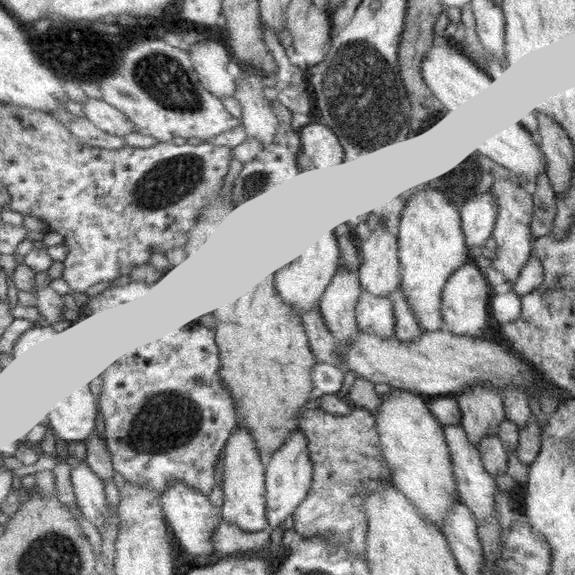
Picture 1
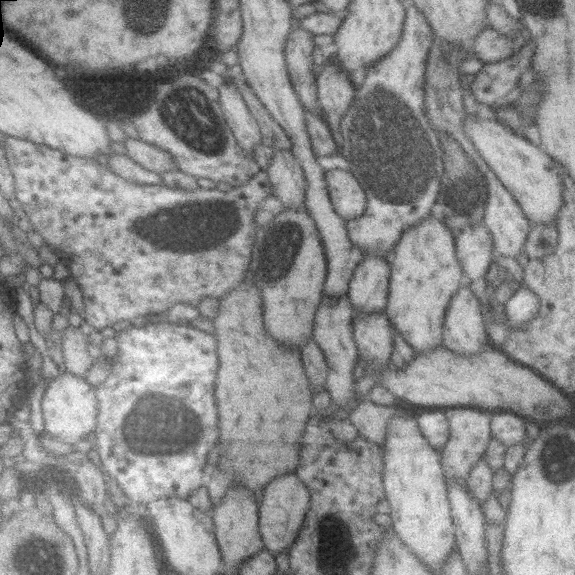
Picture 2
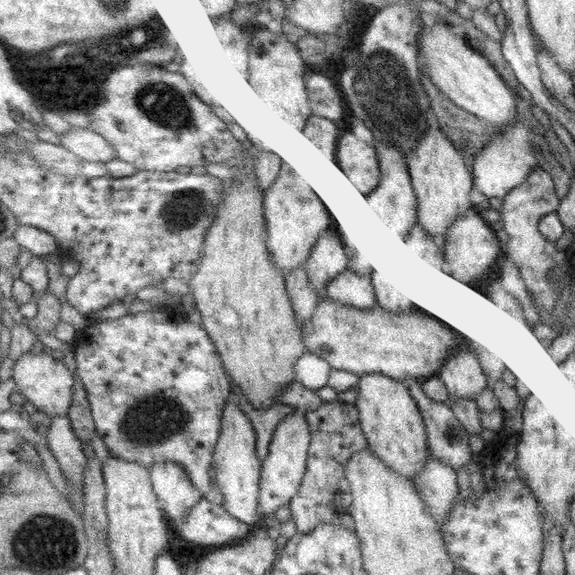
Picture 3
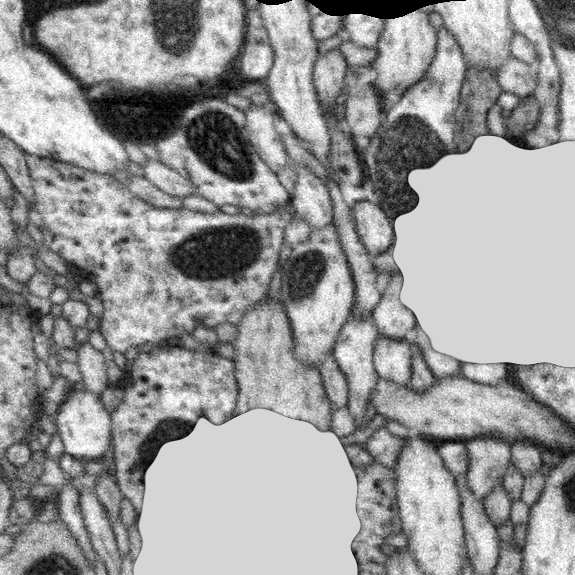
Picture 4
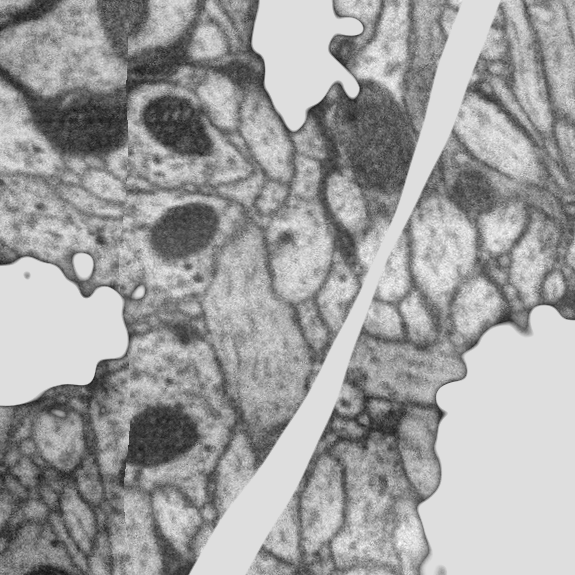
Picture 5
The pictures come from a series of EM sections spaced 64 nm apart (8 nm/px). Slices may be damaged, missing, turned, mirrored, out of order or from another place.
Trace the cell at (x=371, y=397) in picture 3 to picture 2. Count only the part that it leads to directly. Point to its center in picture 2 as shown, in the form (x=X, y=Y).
(x=415, y=484)

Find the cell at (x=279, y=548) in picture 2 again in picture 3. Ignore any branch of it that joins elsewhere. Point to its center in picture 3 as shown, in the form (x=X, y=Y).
(x=282, y=474)

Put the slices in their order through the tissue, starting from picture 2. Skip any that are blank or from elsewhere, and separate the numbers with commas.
2, 4, 1, 5, 3

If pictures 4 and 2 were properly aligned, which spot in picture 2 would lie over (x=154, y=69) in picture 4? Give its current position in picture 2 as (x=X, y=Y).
(x=124, y=45)

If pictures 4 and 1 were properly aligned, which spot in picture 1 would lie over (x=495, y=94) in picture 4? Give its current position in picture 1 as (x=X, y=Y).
(x=437, y=10)

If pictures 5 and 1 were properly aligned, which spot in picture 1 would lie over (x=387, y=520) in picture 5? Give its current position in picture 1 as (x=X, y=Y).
(x=354, y=485)

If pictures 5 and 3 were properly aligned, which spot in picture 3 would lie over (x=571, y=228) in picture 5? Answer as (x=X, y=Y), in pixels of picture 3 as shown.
(x=564, y=177)

